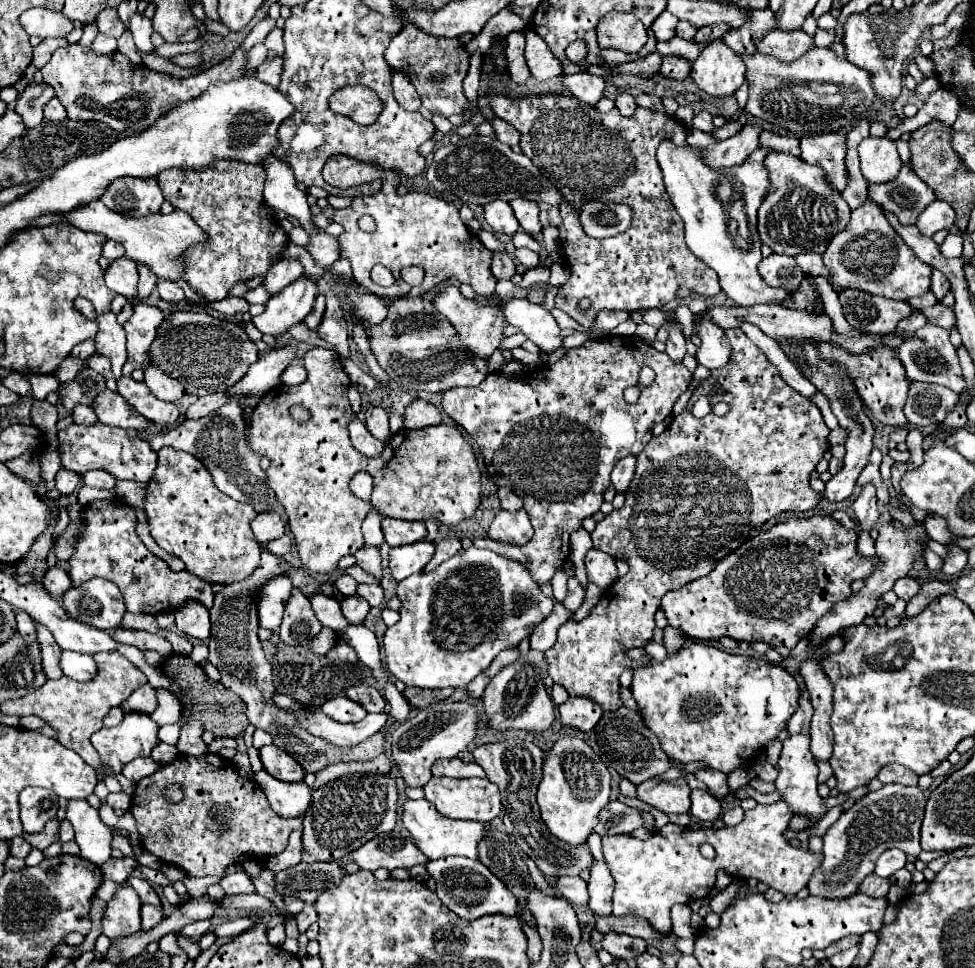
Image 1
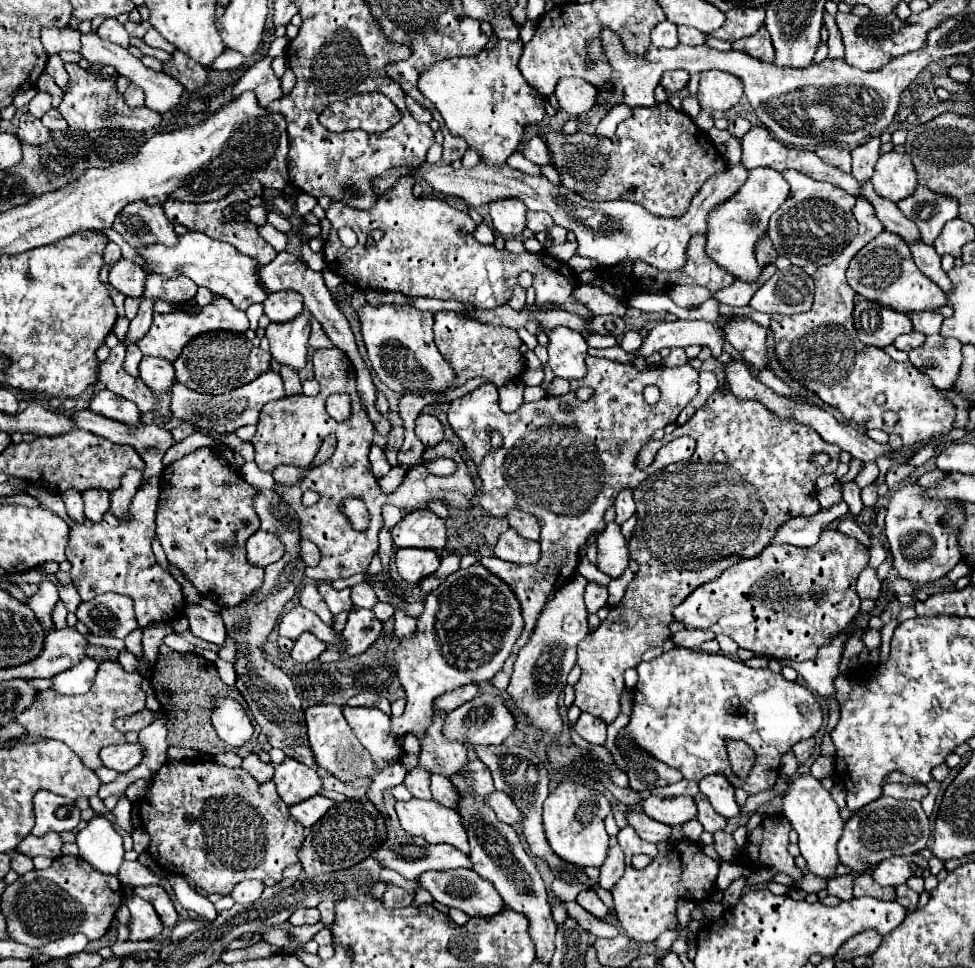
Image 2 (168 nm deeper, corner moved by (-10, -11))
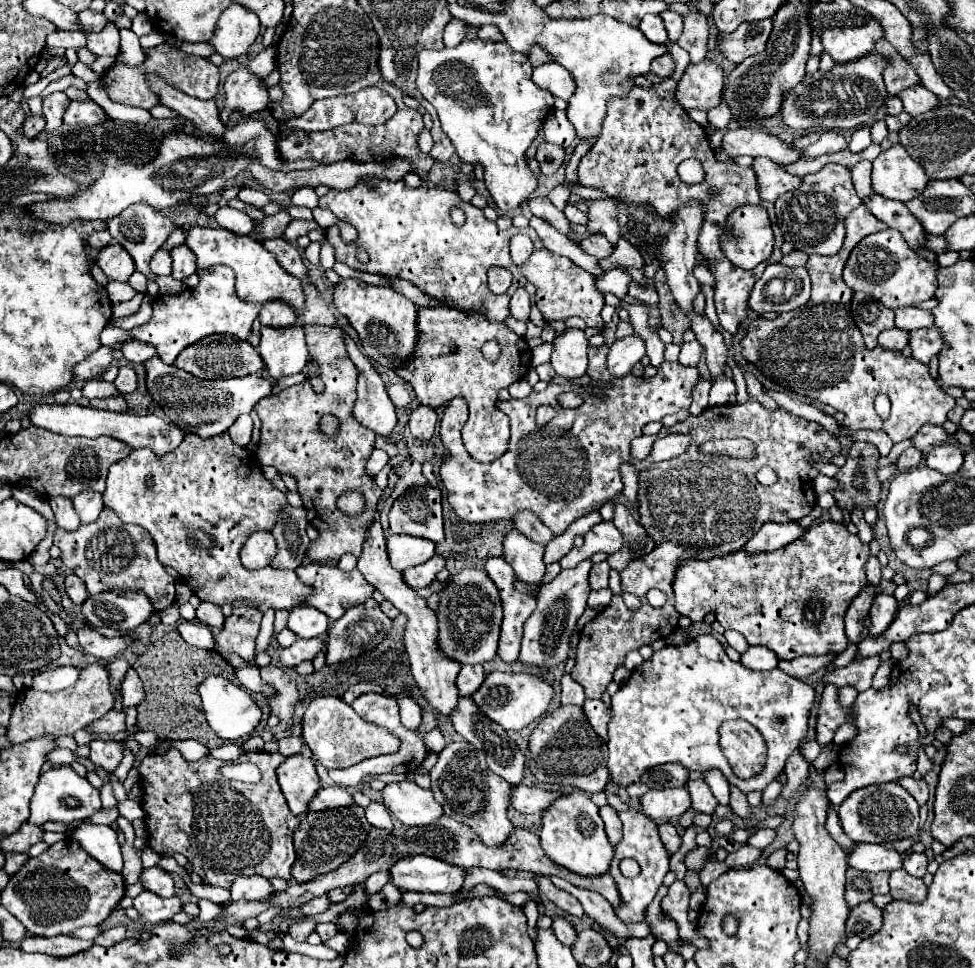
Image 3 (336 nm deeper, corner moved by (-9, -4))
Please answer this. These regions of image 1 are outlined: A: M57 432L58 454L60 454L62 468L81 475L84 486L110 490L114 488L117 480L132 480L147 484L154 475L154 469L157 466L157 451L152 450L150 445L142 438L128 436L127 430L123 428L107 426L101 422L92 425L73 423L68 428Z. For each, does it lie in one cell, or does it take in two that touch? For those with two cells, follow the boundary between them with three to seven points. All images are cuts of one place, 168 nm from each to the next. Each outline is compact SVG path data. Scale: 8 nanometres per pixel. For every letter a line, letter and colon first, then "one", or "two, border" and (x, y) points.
A: two, border (81, 475), (89, 469), (102, 469), (117, 479)

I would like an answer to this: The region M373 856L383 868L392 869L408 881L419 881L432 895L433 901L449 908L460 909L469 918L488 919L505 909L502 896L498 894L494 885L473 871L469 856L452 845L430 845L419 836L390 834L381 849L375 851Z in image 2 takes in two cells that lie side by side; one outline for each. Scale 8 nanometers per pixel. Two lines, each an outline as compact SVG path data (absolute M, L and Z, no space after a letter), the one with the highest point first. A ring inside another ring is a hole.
M390 834L381 849L375 851L373 856L377 858L383 868L392 869L392 871L399 873L408 881L417 881L422 873L427 871L448 871L449 869L459 868L471 869L472 867L469 856L466 856L465 853L462 853L452 845L430 845L424 838L408 834L401 836Z
M459 868L448 871L427 871L418 878L419 883L432 895L433 901L438 901L446 907L460 909L469 918L485 918L496 916L505 909L502 896L498 894L494 885L485 877L478 875L472 869Z

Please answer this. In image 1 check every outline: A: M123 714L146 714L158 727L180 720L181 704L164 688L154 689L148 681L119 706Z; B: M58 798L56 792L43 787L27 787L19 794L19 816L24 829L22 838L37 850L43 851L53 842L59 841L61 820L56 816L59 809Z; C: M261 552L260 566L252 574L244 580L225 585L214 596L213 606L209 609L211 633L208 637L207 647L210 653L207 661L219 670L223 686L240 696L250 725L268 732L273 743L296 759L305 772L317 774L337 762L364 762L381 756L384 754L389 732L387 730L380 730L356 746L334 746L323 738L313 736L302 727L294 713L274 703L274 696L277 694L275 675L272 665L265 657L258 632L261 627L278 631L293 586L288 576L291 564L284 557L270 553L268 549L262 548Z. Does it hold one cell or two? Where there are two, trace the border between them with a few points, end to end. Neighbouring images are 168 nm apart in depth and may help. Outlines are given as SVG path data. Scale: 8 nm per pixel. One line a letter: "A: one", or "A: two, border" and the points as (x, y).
A: two, border (156, 689), (156, 704), (150, 714)
B: two, border (57, 817), (50, 819), (39, 831), (33, 833), (24, 832)
C: two, border (287, 574), (283, 573), (280, 576), (271, 578), (260, 589), (256, 611), (261, 626)

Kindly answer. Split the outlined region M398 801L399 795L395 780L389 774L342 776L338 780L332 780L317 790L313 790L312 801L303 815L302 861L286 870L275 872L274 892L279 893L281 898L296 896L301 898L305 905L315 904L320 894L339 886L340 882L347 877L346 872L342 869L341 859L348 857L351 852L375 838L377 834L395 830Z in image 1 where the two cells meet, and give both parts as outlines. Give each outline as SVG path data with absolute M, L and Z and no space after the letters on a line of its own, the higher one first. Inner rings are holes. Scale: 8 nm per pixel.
M389 774L342 776L313 790L312 801L303 815L302 861L340 862L351 852L375 838L377 834L394 831L397 824L398 801L395 780Z
M301 861L292 865L286 870L275 872L274 875L274 892L279 893L281 898L296 896L301 898L305 905L315 904L318 896L328 889L339 886L340 882L347 877L346 872L342 869L341 862L311 862Z

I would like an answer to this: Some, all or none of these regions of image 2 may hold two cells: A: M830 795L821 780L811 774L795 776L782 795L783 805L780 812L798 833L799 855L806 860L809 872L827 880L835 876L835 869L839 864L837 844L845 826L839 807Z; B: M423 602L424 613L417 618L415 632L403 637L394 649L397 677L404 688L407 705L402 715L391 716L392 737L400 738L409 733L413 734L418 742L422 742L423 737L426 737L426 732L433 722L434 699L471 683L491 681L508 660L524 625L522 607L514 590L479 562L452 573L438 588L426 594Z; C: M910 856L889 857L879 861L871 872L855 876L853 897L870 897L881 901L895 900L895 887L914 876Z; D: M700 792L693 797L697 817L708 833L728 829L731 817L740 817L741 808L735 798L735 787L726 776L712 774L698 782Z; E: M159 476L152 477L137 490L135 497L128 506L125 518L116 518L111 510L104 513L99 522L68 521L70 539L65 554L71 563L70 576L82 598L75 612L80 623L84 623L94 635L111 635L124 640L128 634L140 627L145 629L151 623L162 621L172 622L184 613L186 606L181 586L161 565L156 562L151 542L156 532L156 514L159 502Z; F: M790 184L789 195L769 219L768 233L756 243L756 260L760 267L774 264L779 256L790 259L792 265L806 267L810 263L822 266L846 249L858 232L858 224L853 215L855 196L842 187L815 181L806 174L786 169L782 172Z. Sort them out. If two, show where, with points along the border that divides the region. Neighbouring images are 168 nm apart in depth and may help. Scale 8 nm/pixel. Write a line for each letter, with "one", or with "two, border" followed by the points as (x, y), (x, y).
A: one
B: one
C: two, border (871, 872), (871, 876), (878, 883), (894, 887)
D: two, border (699, 793), (701, 792), (711, 806), (728, 821)
E: two, border (82, 602), (109, 590), (125, 594), (132, 600), (139, 626)
F: two, border (767, 233), (773, 248), (780, 255)

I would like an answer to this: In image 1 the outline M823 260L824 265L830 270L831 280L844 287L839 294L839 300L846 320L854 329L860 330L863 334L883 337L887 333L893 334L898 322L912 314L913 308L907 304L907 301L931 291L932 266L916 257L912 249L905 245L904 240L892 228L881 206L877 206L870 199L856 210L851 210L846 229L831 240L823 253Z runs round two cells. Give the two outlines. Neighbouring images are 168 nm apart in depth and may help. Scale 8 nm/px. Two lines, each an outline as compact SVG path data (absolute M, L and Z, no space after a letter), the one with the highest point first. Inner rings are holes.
M868 199L856 210L846 229L836 235L823 253L831 280L844 289L858 289L891 300L910 301L931 291L932 266L916 257L884 215L881 206Z
M844 289L839 300L848 323L867 335L893 334L898 322L913 311L907 301L891 300L858 289Z

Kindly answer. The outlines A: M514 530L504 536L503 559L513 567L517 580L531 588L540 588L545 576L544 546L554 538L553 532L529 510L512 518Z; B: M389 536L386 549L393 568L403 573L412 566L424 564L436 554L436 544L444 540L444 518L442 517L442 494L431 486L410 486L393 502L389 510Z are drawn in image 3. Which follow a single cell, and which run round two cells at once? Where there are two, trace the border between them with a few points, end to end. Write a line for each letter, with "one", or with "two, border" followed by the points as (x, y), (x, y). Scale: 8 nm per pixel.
A: two, border (514, 529), (529, 538), (543, 546)
B: two, border (391, 533), (416, 535), (429, 539), (435, 544)

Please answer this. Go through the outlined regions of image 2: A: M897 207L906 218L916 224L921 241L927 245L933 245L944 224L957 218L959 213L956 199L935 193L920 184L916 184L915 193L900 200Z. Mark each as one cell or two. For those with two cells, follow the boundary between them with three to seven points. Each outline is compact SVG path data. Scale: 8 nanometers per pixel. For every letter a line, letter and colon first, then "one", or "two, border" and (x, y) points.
A: one

